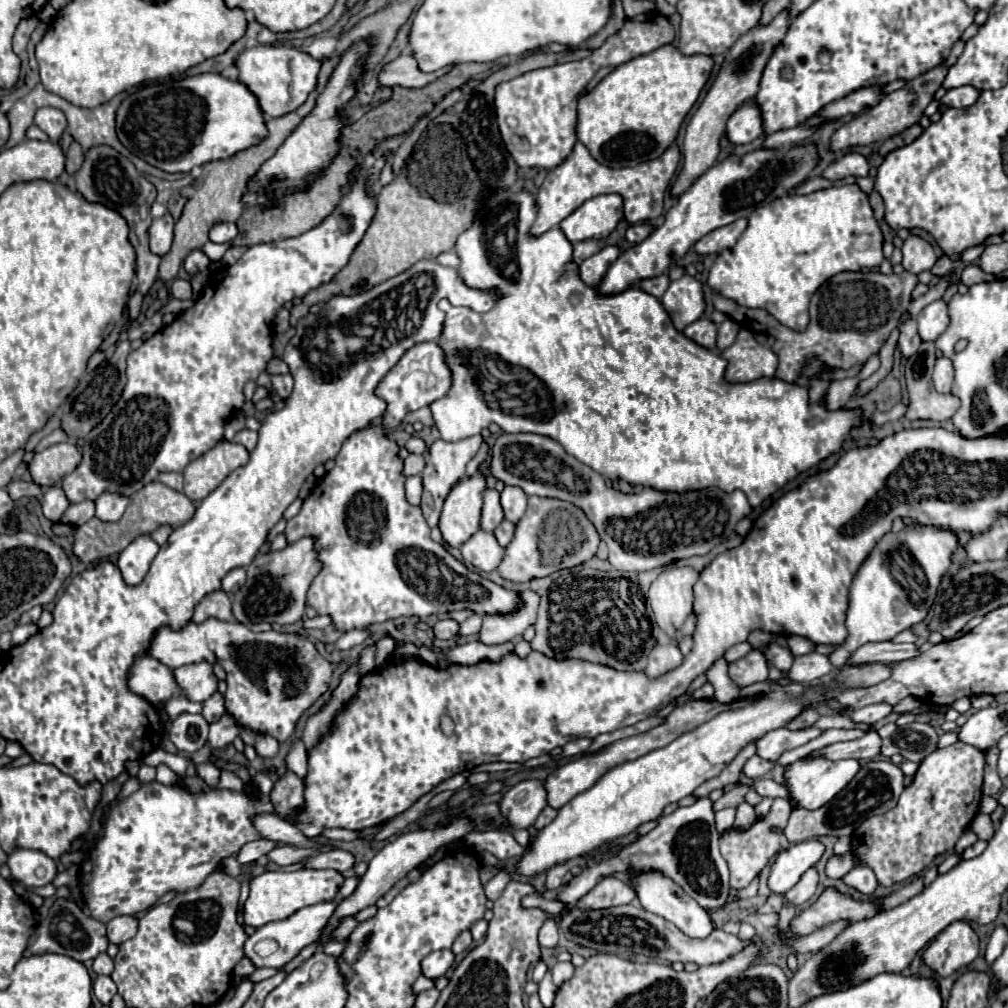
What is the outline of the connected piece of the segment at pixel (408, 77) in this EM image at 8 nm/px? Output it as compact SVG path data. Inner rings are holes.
M401 53L395 61L391 61L389 65L383 67L381 75L379 75L379 83L383 87L425 87L429 83L433 83L435 79L443 77L449 73L451 67L443 67L441 71L433 71L433 73L423 73L417 67L417 59L413 59L413 53Z

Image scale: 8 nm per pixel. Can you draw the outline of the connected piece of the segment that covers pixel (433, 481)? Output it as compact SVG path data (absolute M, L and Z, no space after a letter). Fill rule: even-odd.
M475 435L475 437L467 437L467 439L461 439L461 441L455 441L455 443L447 443L447 441L439 439L439 441L435 441L431 445L429 457L427 457L427 465L425 465L423 473L421 473L421 477L423 477L421 511L423 511L423 517L425 517L425 521L427 521L429 527L437 527L445 497L465 477L465 465L477 455L481 443L483 443L481 435Z

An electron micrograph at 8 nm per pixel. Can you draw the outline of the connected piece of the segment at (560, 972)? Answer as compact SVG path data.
M557 963L553 969L551 969L551 975L553 975L553 983L559 987L561 983L565 983L567 979L573 977L573 963Z

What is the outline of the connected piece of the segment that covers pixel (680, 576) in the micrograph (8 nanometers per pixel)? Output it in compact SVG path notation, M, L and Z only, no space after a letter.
M673 567L659 573L649 589L649 605L655 613L657 625L667 633L675 631L691 615L693 603L693 585L699 579L699 573L693 567Z

